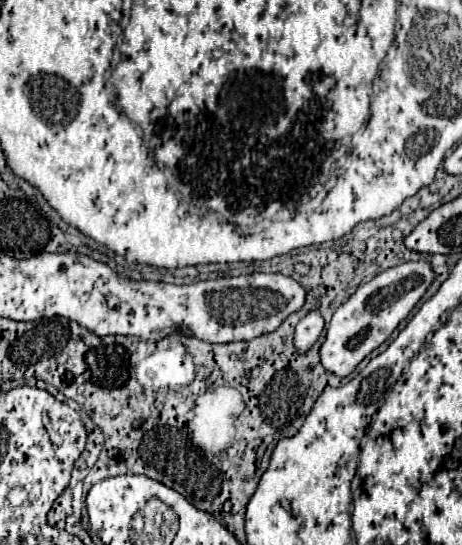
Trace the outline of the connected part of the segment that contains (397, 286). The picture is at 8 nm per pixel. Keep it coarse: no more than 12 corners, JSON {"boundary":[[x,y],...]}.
{"boundary":[[403,262],[331,318],[321,366],[339,378],[379,348],[433,272]]}

